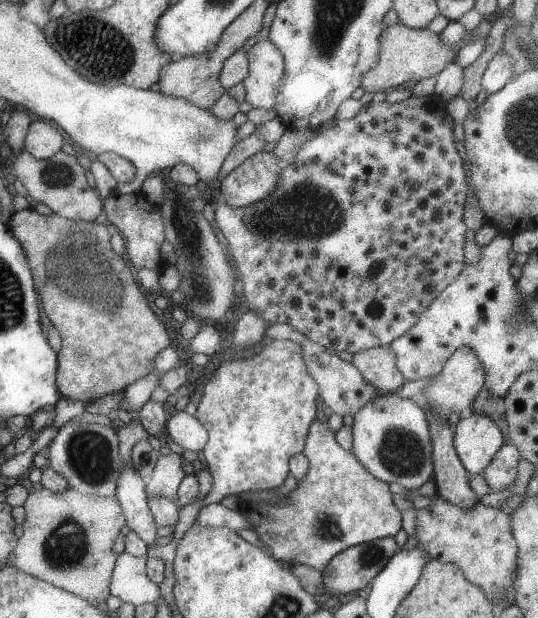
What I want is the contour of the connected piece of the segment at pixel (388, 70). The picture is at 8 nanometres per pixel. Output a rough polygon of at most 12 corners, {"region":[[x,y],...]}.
{"region":[[385,27],[365,93],[441,74],[459,50],[429,29]]}

